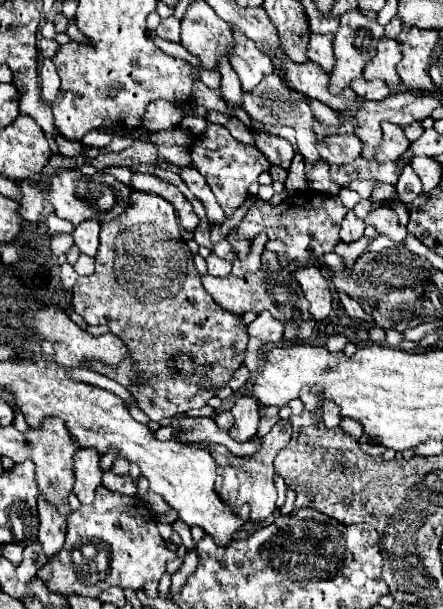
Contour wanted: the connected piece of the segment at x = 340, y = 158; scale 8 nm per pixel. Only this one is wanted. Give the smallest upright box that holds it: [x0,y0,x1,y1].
[318,134,362,164]

